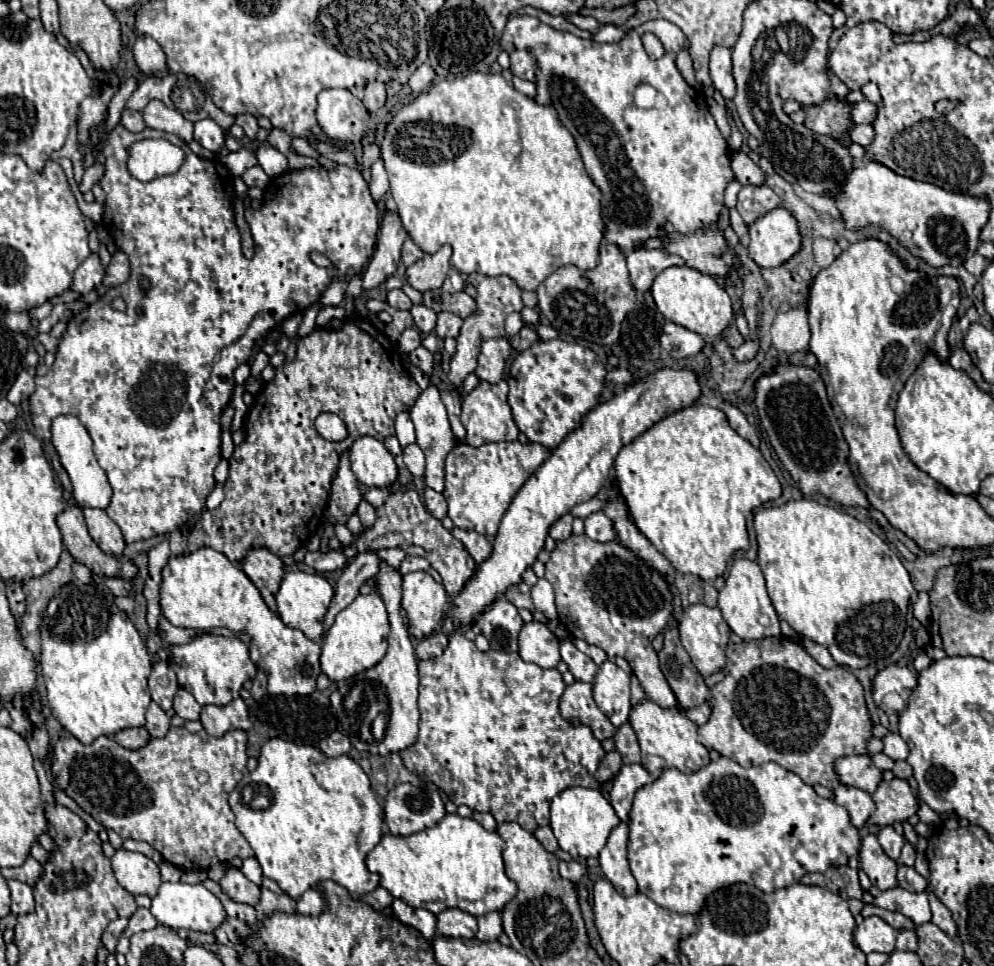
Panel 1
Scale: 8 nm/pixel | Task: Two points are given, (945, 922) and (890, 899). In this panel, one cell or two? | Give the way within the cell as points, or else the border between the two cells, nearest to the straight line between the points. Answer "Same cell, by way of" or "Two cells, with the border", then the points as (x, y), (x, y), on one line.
Two cells, with the border (925, 891), (928, 897), (928, 902), (932, 913), (931, 921)

